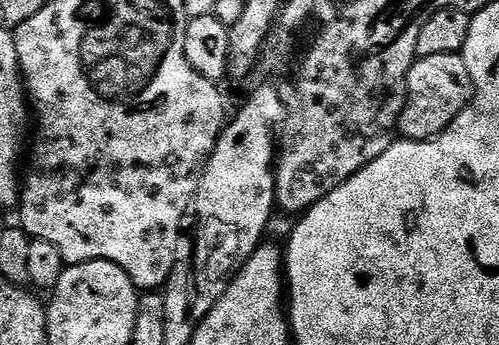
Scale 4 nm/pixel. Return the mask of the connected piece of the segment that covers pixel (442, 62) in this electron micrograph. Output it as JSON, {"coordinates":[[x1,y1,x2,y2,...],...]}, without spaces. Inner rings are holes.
{"coordinates":[[461,53,418,57,407,79,400,136,407,141,430,141,439,136,469,106,474,92,471,71,467,71,467,63]]}

